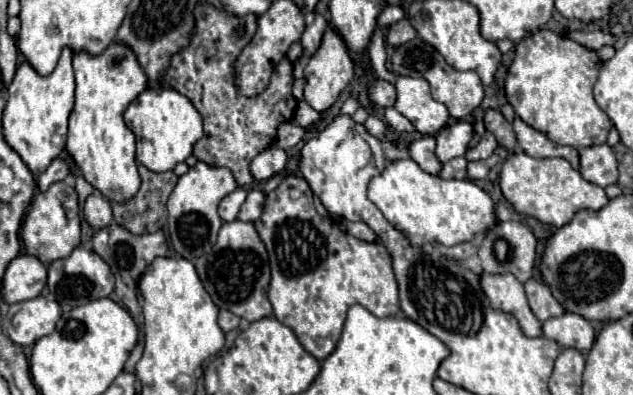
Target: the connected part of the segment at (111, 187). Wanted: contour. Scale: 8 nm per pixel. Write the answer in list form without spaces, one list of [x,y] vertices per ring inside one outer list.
[[[111,41],[101,55],[79,51],[73,57],[75,69],[75,107],[69,115],[67,151],[83,171],[83,177],[107,199],[131,199],[139,191],[135,163],[135,135],[125,125],[123,113],[129,103],[149,87],[149,77],[141,69],[137,55],[125,43]]]

